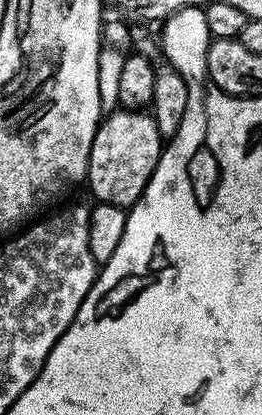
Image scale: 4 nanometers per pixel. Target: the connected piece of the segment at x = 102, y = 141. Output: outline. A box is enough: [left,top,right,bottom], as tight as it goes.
[85,108,164,208]

